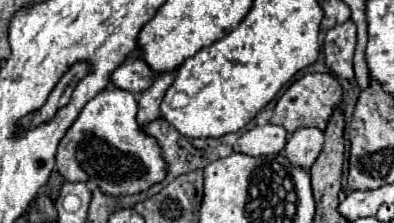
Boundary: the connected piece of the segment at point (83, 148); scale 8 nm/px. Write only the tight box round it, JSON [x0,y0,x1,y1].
[56,90,168,196]

